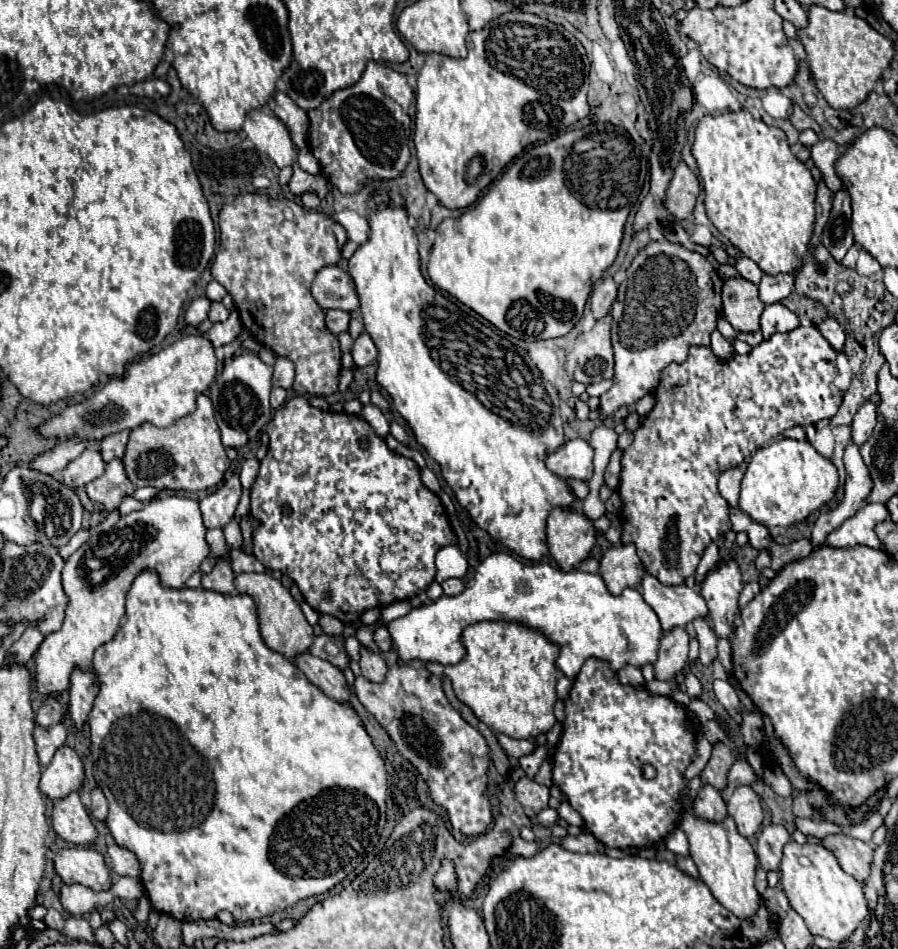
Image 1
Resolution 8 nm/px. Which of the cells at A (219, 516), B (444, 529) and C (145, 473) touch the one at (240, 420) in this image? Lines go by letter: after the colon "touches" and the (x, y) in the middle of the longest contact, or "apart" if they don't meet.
A: apart
B: touches (269, 421)
C: touches (215, 419)

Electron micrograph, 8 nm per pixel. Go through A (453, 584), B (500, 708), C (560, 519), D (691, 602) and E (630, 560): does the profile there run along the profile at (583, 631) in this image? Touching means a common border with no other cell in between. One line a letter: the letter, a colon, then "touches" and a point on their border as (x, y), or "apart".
A: touches (456, 594)
B: touches (497, 621)
C: touches (562, 568)
D: touches (652, 609)
E: touches (610, 591)

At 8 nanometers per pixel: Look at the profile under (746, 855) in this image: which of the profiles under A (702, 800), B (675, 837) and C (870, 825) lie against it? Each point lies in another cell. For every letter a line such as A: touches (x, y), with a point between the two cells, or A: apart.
A: touches (711, 821)
B: touches (686, 837)
C: apart

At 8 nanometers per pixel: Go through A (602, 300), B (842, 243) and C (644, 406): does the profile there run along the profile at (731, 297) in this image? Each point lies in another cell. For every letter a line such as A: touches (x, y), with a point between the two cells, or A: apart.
A: apart
B: apart
C: apart

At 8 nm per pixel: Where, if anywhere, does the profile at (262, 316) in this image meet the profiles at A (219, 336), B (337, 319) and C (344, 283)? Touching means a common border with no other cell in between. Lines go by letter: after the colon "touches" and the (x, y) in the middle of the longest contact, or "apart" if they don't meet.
A: touches (239, 317)
B: touches (326, 325)
C: touches (311, 285)

